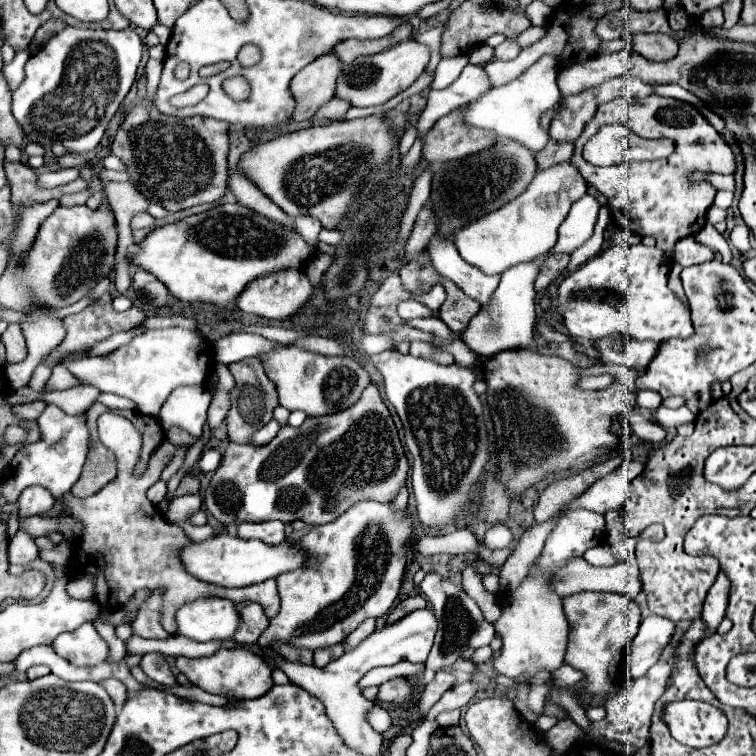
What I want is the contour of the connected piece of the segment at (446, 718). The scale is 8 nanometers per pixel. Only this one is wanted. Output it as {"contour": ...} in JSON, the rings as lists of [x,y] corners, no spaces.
{"contour":[[[447,710],[437,716],[439,726],[457,726],[459,724],[459,710]]]}

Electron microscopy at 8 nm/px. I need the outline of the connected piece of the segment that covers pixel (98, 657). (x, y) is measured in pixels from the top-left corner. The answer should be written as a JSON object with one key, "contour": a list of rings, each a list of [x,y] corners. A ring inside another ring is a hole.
{"contour":[[[91,622],[83,624],[75,632],[57,636],[53,640],[53,650],[75,666],[93,666],[105,662],[109,652],[105,640],[99,636],[99,632],[95,632]]]}

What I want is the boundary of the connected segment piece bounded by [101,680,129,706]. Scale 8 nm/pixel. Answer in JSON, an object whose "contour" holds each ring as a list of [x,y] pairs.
{"contour":[[[103,680],[101,682],[103,688],[107,688],[107,694],[111,696],[111,700],[115,702],[115,706],[121,706],[125,700],[127,700],[127,690],[125,686],[119,682],[119,680]]]}

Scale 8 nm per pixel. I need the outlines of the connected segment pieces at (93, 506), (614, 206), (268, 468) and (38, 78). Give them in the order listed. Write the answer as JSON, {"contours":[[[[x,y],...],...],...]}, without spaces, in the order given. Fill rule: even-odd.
{"contours":[[[[107,412],[99,418],[99,438],[117,456],[119,462],[117,478],[89,498],[77,498],[71,492],[67,492],[61,498],[61,502],[69,508],[69,514],[83,524],[75,548],[75,560],[77,560],[77,570],[93,578],[95,584],[93,598],[99,602],[99,606],[101,608],[109,606],[109,610],[115,610],[119,606],[129,606],[137,590],[149,590],[149,592],[161,590],[163,592],[161,626],[169,634],[175,634],[177,630],[177,624],[173,620],[177,608],[181,608],[181,604],[187,604],[189,600],[197,600],[203,596],[229,598],[235,604],[247,600],[259,602],[265,614],[273,618],[279,612],[279,594],[273,578],[265,580],[263,586],[255,584],[245,588],[217,588],[215,584],[205,584],[189,576],[181,568],[179,550],[185,544],[191,544],[191,540],[183,534],[179,526],[163,520],[163,514],[159,514],[157,508],[145,496],[145,492],[159,480],[163,468],[173,460],[179,444],[173,444],[171,440],[165,438],[161,446],[151,454],[143,476],[133,476],[133,466],[137,462],[137,452],[141,446],[133,424],[119,414]]],[[[657,94],[643,100],[615,98],[597,108],[593,120],[585,126],[581,140],[575,142],[571,164],[581,172],[589,186],[597,188],[609,204],[611,222],[617,228],[629,228],[639,236],[653,236],[659,250],[671,250],[677,240],[695,236],[705,226],[705,216],[715,200],[715,188],[709,182],[693,182],[693,172],[735,174],[737,160],[725,138],[707,122],[697,106]],[[605,124],[623,124],[643,138],[671,138],[675,152],[655,162],[625,162],[617,166],[597,168],[583,160],[581,150],[587,140]]],[[[369,384],[361,398],[351,406],[335,414],[307,418],[299,428],[285,426],[265,446],[235,444],[227,446],[227,452],[215,470],[211,484],[205,492],[205,508],[221,524],[229,522],[265,522],[279,520],[283,524],[303,520],[305,524],[327,524],[351,508],[357,500],[381,500],[393,502],[399,488],[409,474],[409,462],[397,436],[393,418],[379,394],[377,384]]],[[[73,28],[55,34],[25,64],[25,80],[13,94],[13,116],[25,136],[41,146],[61,142],[69,152],[93,150],[135,82],[143,42],[133,28]]]]}

